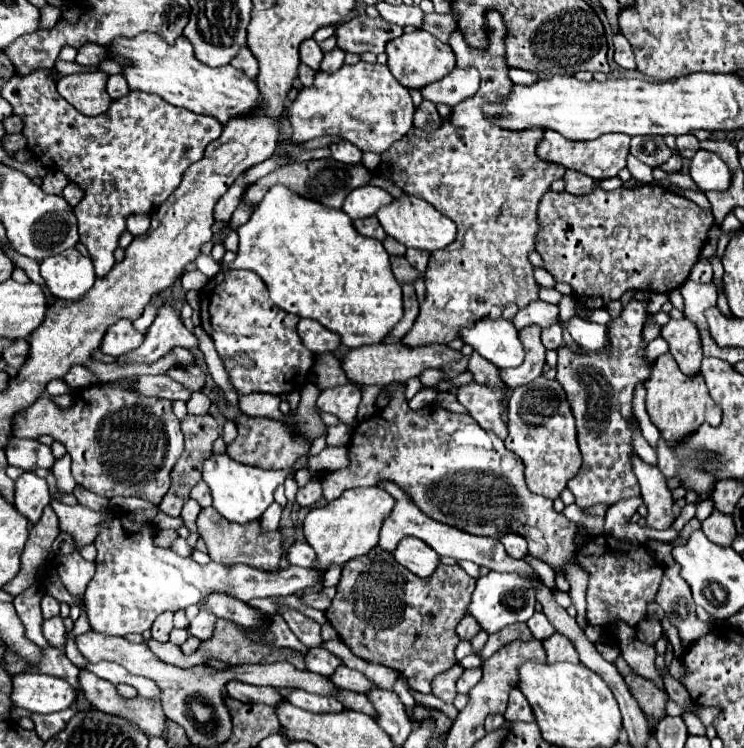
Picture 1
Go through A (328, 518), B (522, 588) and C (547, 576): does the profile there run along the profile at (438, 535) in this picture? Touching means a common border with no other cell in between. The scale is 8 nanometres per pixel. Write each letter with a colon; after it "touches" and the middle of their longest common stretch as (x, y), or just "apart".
A: touches (390, 512)
B: touches (514, 571)
C: touches (530, 567)

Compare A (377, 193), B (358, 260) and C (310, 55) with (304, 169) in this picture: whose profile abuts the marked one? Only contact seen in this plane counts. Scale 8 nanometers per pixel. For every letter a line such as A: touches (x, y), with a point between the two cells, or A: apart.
A: touches (350, 193)
B: touches (292, 191)
C: apart

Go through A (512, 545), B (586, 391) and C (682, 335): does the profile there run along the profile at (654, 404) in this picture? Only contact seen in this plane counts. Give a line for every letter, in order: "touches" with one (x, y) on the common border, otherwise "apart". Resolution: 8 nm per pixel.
A: apart
B: touches (649, 373)
C: touches (679, 367)

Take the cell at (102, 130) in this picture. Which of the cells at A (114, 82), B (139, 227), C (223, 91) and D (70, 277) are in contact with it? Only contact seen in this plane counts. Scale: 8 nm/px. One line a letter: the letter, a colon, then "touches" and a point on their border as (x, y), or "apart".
A: touches (120, 97)
B: touches (131, 216)
C: touches (178, 105)
D: touches (93, 266)

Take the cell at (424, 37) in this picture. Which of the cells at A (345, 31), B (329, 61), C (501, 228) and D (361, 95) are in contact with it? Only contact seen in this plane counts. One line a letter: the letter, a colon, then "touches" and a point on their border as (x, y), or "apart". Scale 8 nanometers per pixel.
A: touches (390, 40)
B: apart
C: touches (454, 53)
D: touches (395, 77)

